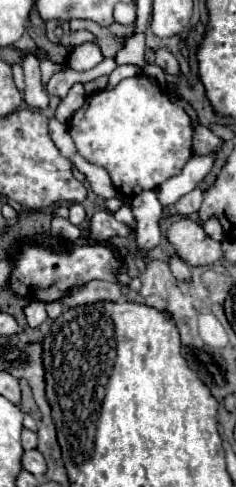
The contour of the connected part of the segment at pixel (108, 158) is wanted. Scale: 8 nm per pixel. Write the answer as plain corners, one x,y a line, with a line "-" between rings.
137,75
131,79
123,79
117,83
111,91
99,91
85,99
83,107
75,111
75,115
69,121
69,133
73,137
73,143
77,151
89,161
99,167
103,167
113,185
119,189
125,197
135,197
137,193
145,189
159,187
165,179
175,177
185,167
187,159
193,155
191,149
191,117
175,105
167,91
159,85
151,83
145,75

